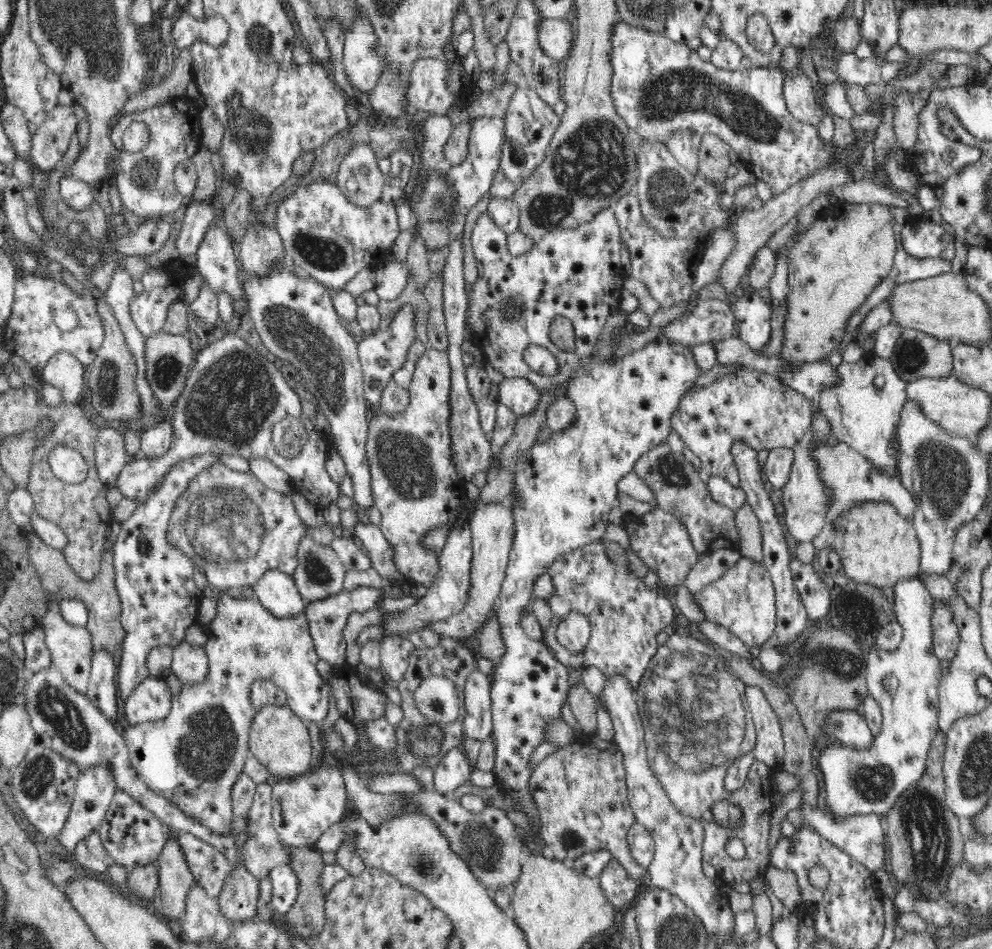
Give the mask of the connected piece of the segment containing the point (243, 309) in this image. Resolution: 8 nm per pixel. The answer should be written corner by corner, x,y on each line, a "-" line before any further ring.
212,220
208,230
204,232
204,240
198,246
196,260
196,269
200,271
205,285
217,296
222,292
228,293
234,313
241,319
247,312
247,304
238,279
236,254
228,234
220,229
215,220

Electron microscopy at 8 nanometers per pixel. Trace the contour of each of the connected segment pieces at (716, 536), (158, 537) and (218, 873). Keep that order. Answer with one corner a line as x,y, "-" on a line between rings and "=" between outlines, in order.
666,441
640,457
633,466
633,471
652,489
655,504
686,525
698,556
718,549
739,550
735,511
712,500
702,470
693,469
690,461
682,453
673,452
=
211,453
198,457
190,457
176,464
165,474
164,482
152,489
137,509
124,521
121,521
120,534
113,544
113,565
115,570
115,586
121,602
121,623
126,631
125,640
121,642
121,651
117,658
118,683
120,698
126,700
145,678
150,677
146,658
148,653
159,646
170,645
174,648
184,641
186,630
197,624
200,593
194,583
194,566
192,558
188,558
177,546
168,539
168,523
177,500
189,488
189,482
201,470
220,463
218,456
=
163,825
167,835
167,841
178,842
186,857
186,864
198,881
198,886
209,897
220,896
220,890
224,888
224,880
230,876
233,864
222,852
214,849
210,844
198,839
190,833
182,833
173,830
173,827

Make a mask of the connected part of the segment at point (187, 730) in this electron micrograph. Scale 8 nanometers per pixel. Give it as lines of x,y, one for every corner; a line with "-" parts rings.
224,594
222,598
216,599
218,616
206,627
209,639
204,647
209,660
209,674
205,681
196,686
183,686
179,694
171,696
168,715
155,721
129,725
123,737
132,766
148,788
166,798
188,818
194,818
198,824
210,829
210,832
226,838
233,828
232,790
243,774
244,762
251,757
249,736
256,711
250,700
252,683
258,679
270,679
278,685
287,696
286,706
291,707
294,714
306,724
320,724
326,718
330,688
328,681
322,679
316,669
319,658
305,613
278,618
266,610
257,598

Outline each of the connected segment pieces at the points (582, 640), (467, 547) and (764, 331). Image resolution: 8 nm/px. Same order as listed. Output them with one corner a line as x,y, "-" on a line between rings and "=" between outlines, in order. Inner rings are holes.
570,612
557,626
557,640
570,652
580,654
590,640
590,619
578,612
=
469,523
454,526
446,541
446,546
439,554
439,571
432,584
428,585
426,594
417,600
417,604
412,608
404,609
404,612
390,612
387,621
380,625
383,636
390,634
402,634
416,629
428,627
428,622
444,621
454,614
458,614
466,602
467,592
471,588
470,562
472,560
472,533
=
748,288
738,294
736,302
731,304
739,340
756,352
766,348
772,336
772,330
768,327
768,307
759,302
763,294

